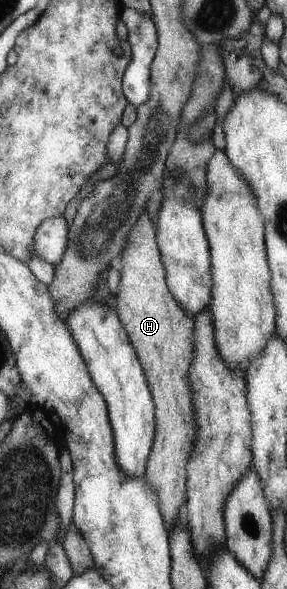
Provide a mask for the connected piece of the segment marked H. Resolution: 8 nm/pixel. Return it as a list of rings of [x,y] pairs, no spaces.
[[[146,206],[126,237],[122,254],[124,252],[126,257],[122,259],[115,309],[142,363],[155,404],[156,434],[144,477],[160,499],[160,512],[169,530],[176,522],[176,517],[185,509],[186,465],[194,449],[196,435],[192,391],[188,385],[188,373],[194,358],[194,319],[176,303],[170,293],[162,253],[158,247],[158,233]]]

